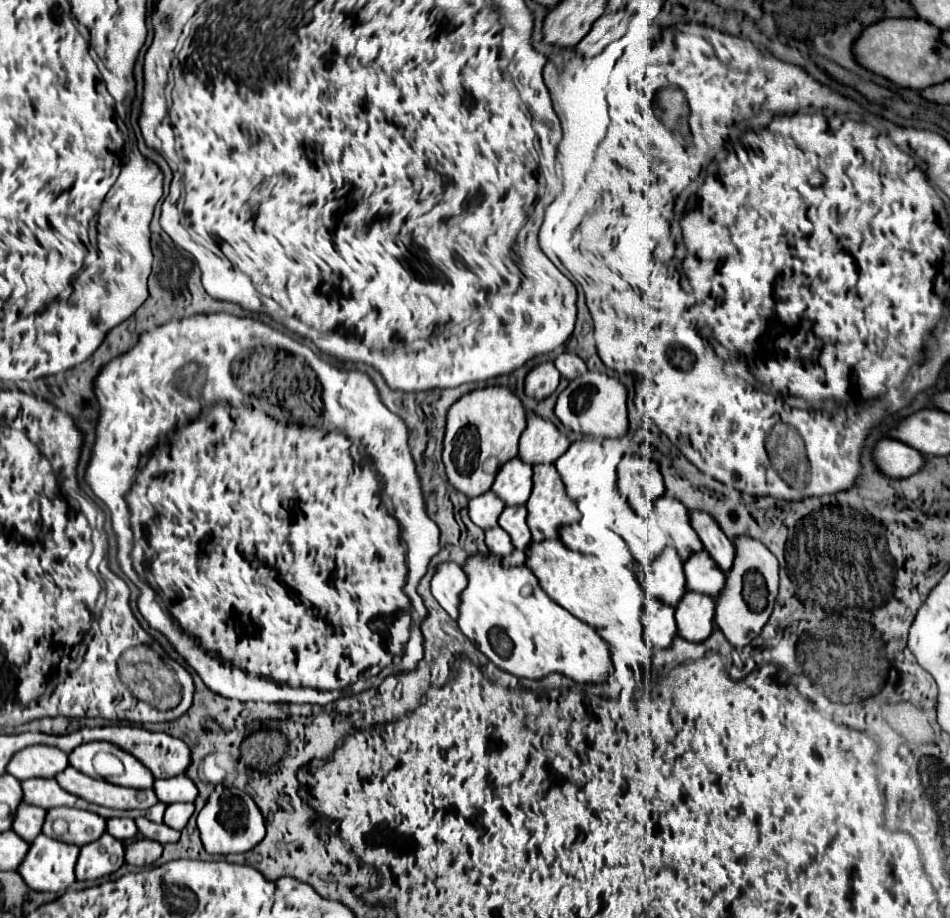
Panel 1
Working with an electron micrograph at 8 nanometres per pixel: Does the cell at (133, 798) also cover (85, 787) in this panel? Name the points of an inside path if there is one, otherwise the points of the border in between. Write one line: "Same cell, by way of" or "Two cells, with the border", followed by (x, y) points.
Same cell, by way of (113, 793)

